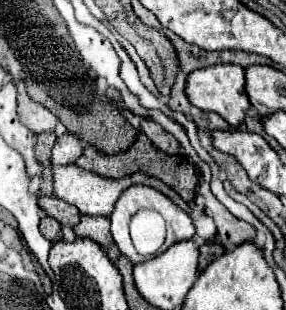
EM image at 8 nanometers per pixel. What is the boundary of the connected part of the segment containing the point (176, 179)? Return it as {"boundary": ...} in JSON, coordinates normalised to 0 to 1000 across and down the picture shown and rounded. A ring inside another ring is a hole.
{"boundary":[[[503,426],[483,432],[476,458],[427,497],[399,497],[399,503],[371,503],[357,490],[343,490],[329,471],[301,471],[294,477],[294,497],[273,510],[266,523],[280,542],[308,548],[308,555],[329,555],[343,568],[364,568],[364,574],[434,574],[434,568],[455,568],[469,555],[503,555],[517,568],[538,568],[552,581],[566,581],[580,600],[608,606],[650,652],[678,652],[685,639],[685,594],[692,594],[692,568],[685,568],[685,542],[636,503],[587,503],[573,497],[566,484],[552,484],[517,445]]]}

